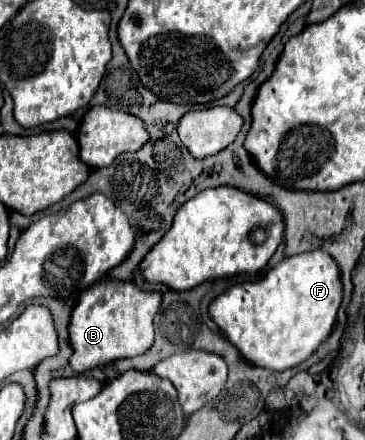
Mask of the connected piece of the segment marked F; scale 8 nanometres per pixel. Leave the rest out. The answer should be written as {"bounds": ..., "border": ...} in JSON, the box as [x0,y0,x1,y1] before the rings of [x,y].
{"bounds":[209,249,341,371],"border":[[[317,249],[285,257],[257,281],[229,287],[209,305],[209,315],[245,361],[285,371],[305,361],[331,335],[341,299],[339,267],[329,253]]]}

